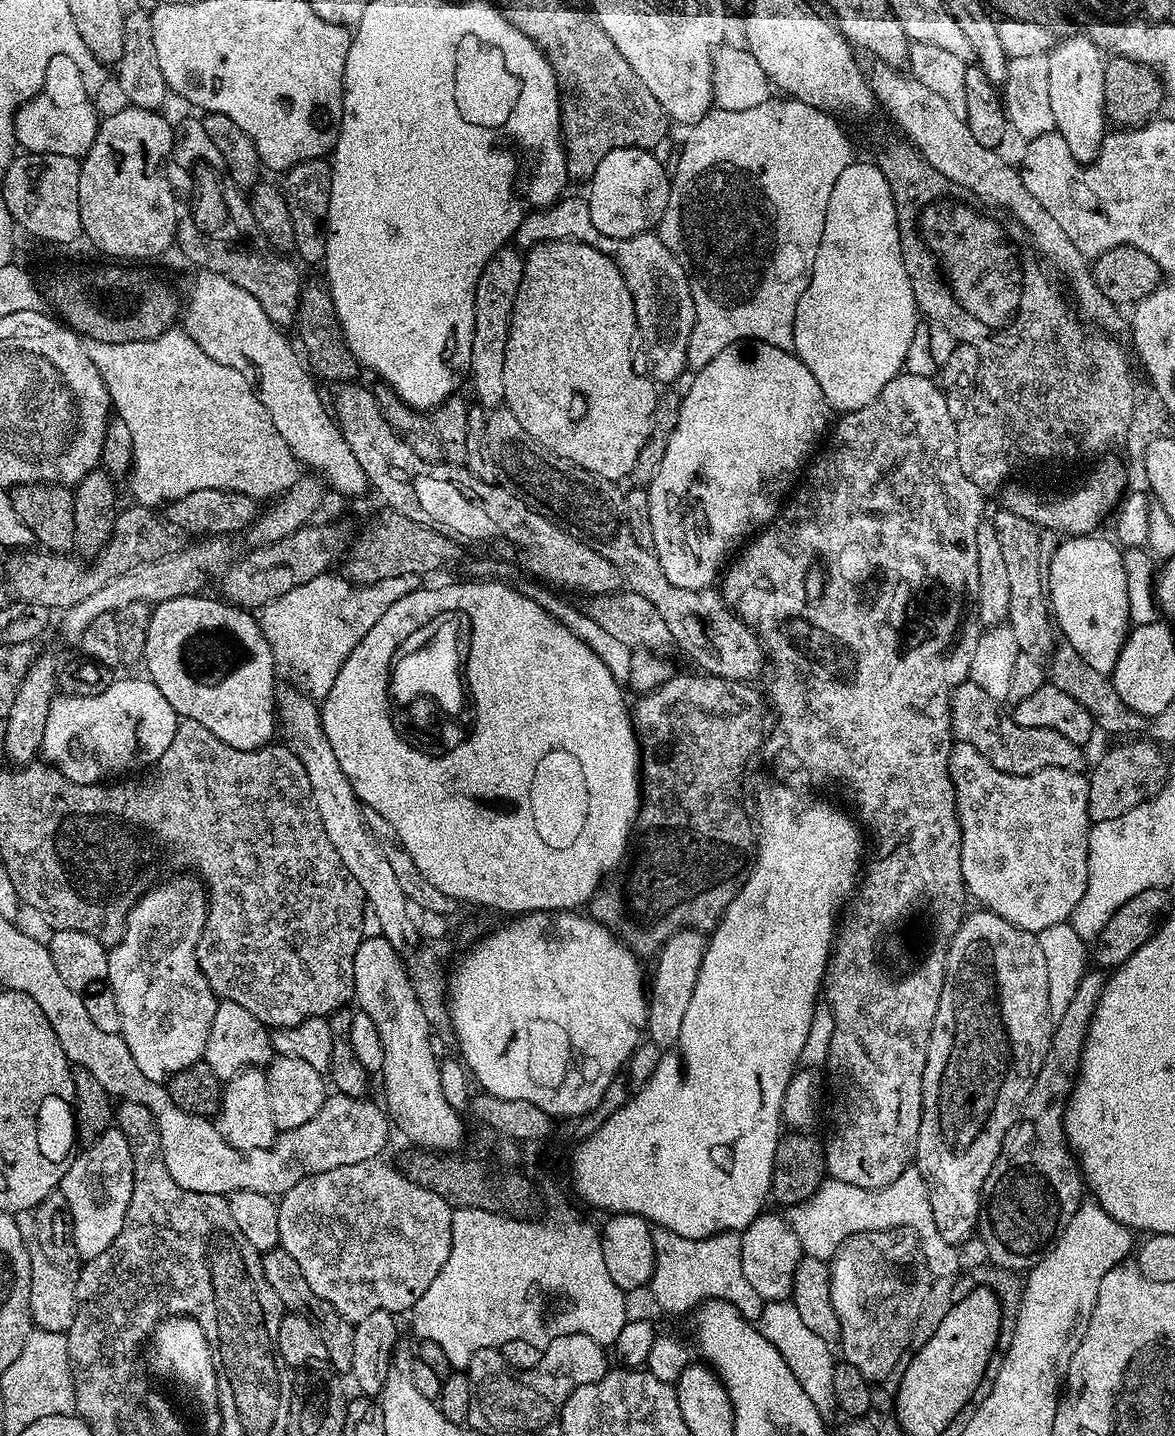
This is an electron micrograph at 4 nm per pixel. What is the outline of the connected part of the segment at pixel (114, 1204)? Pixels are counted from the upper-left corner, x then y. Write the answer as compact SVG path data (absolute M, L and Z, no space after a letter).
M113 1126L108 1131L91 1141L84 1149L77 1151L73 1155L64 1181L60 1184L59 1191L64 1193L66 1202L70 1202L70 1214L72 1215L72 1225L74 1226L74 1246L78 1250L81 1261L87 1262L98 1258L114 1238L122 1230L122 1222L126 1222L126 1210L130 1206L130 1198L134 1190L134 1158L130 1150L130 1142L126 1134L122 1134L119 1127Z

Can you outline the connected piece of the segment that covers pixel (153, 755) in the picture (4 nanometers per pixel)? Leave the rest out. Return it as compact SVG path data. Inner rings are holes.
M147 678L141 680L113 679L102 694L93 696L65 696L57 694L46 714L46 734L42 756L52 767L57 768L75 784L98 784L116 778L119 772L132 772L135 768L147 769L156 763L174 742L178 717L170 702L162 698L162 690Z

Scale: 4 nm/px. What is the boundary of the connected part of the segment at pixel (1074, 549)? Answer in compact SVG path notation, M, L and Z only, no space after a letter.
M1069 535L1067 538L1061 539L1064 541L1057 546L1052 561L1049 564L1047 561L1046 564L1046 595L1050 605L1050 615L1059 635L1068 640L1070 646L1074 646L1074 650L1078 650L1082 662L1086 662L1086 666L1090 666L1090 670L1098 670L1098 674L1108 676L1118 662L1118 654L1130 631L1130 619L1126 574L1123 573L1124 553L1111 539L1108 541L1106 537L1100 535Z

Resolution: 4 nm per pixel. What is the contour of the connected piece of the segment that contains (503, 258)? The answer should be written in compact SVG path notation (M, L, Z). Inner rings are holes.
M505 246L493 254L482 270L474 298L474 338L470 350L470 384L485 409L504 404L506 385L502 373L506 366L508 324L512 321L518 286L524 273L524 256L515 247Z

